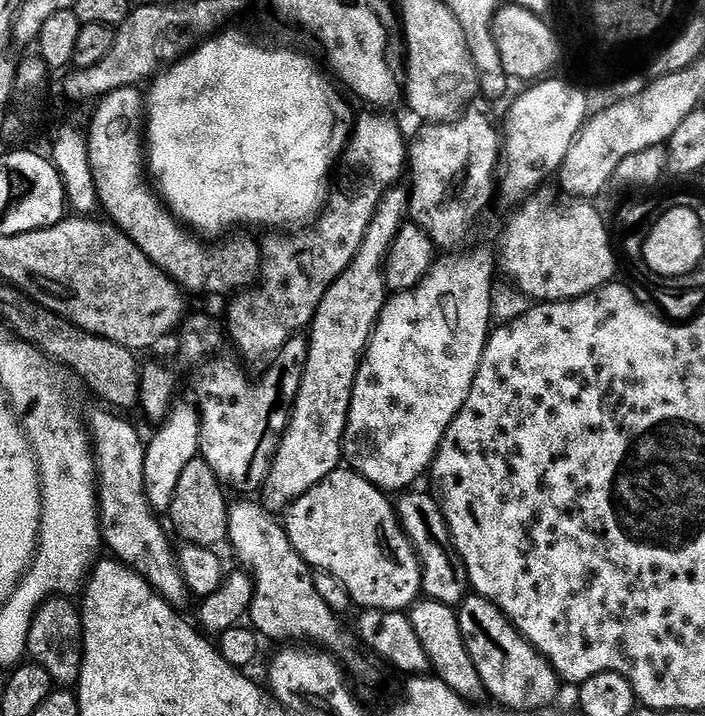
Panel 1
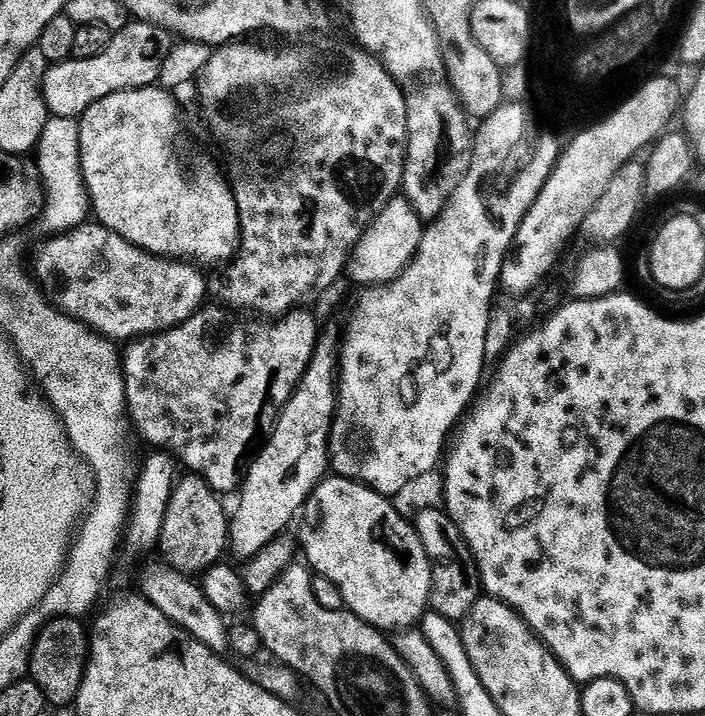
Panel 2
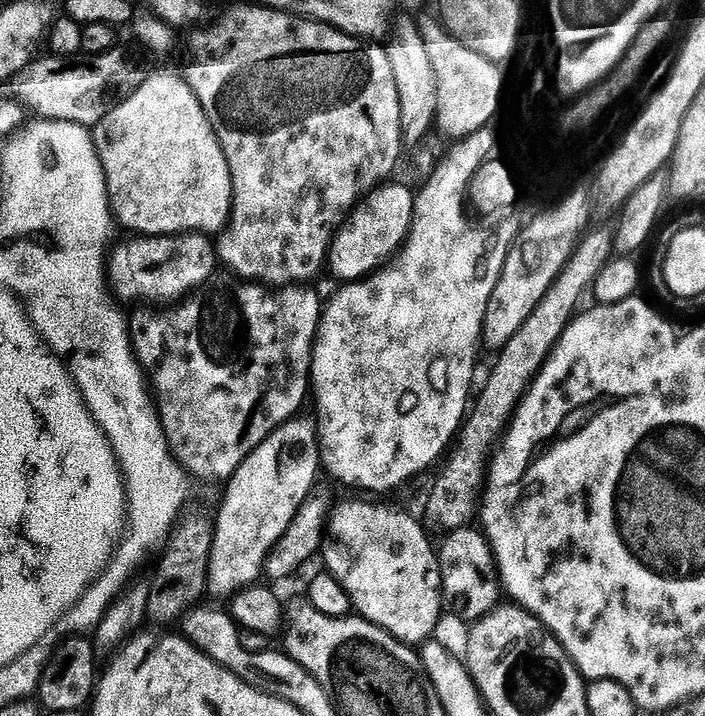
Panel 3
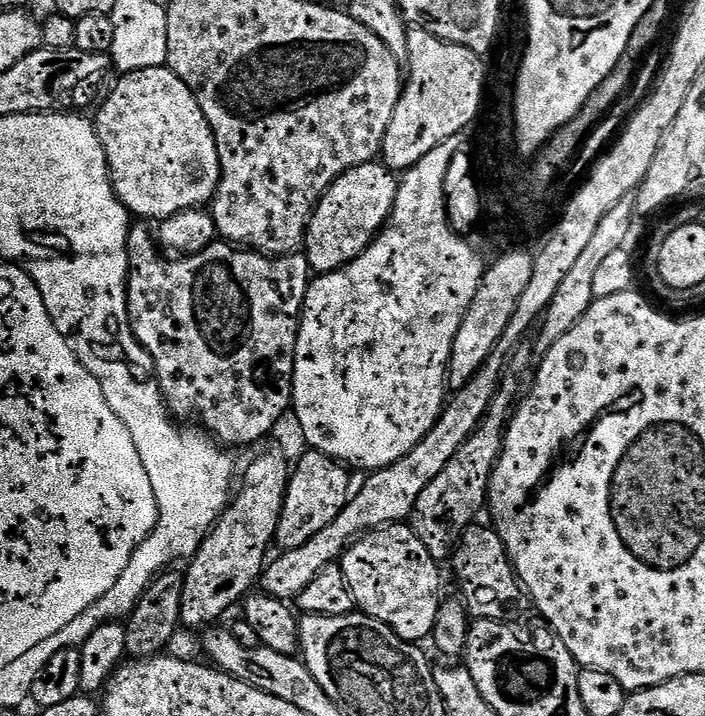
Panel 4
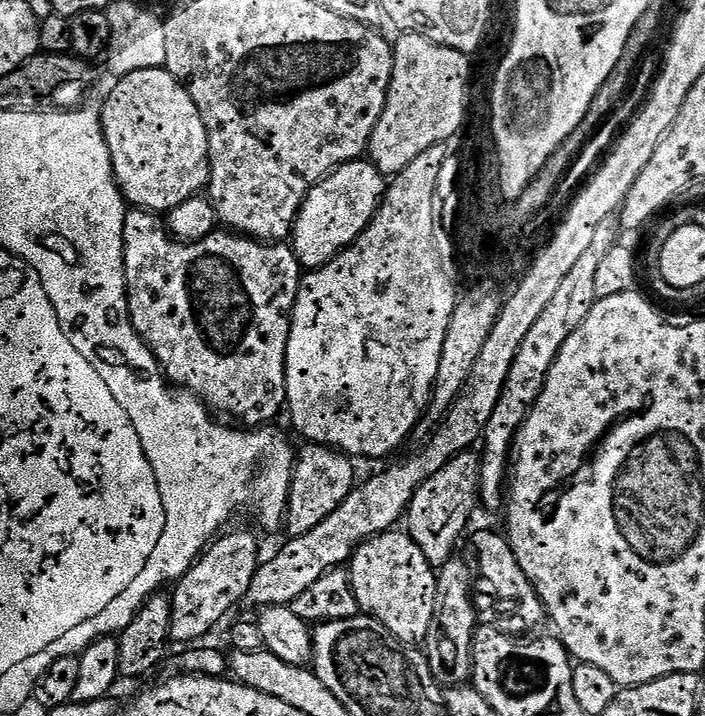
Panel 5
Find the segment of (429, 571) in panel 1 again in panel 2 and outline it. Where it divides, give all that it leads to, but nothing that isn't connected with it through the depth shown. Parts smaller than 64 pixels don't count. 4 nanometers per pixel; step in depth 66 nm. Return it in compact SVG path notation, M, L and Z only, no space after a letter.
M424 508L414 516L417 534L422 538L426 554L432 560L432 603L431 611L442 614L457 622L466 618L466 614L476 605L482 595L480 569L468 551L459 531L451 520L436 517L432 508Z

